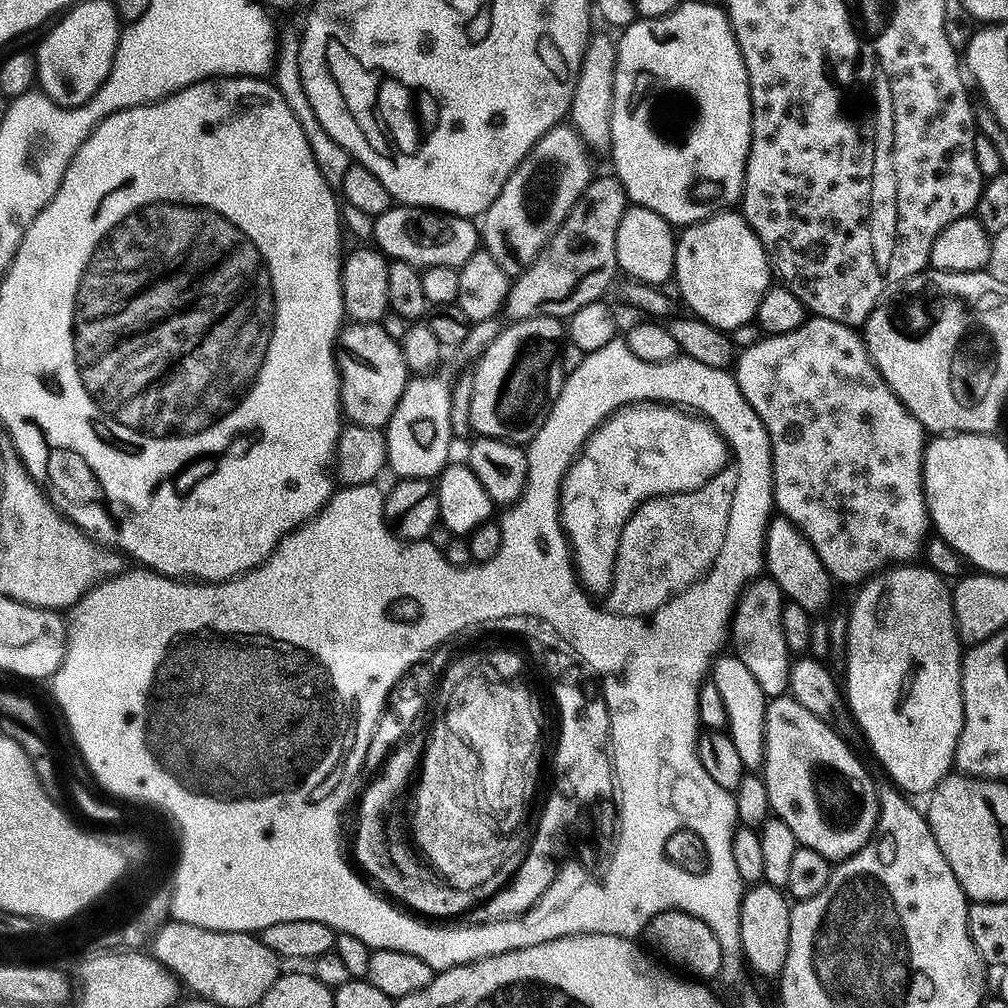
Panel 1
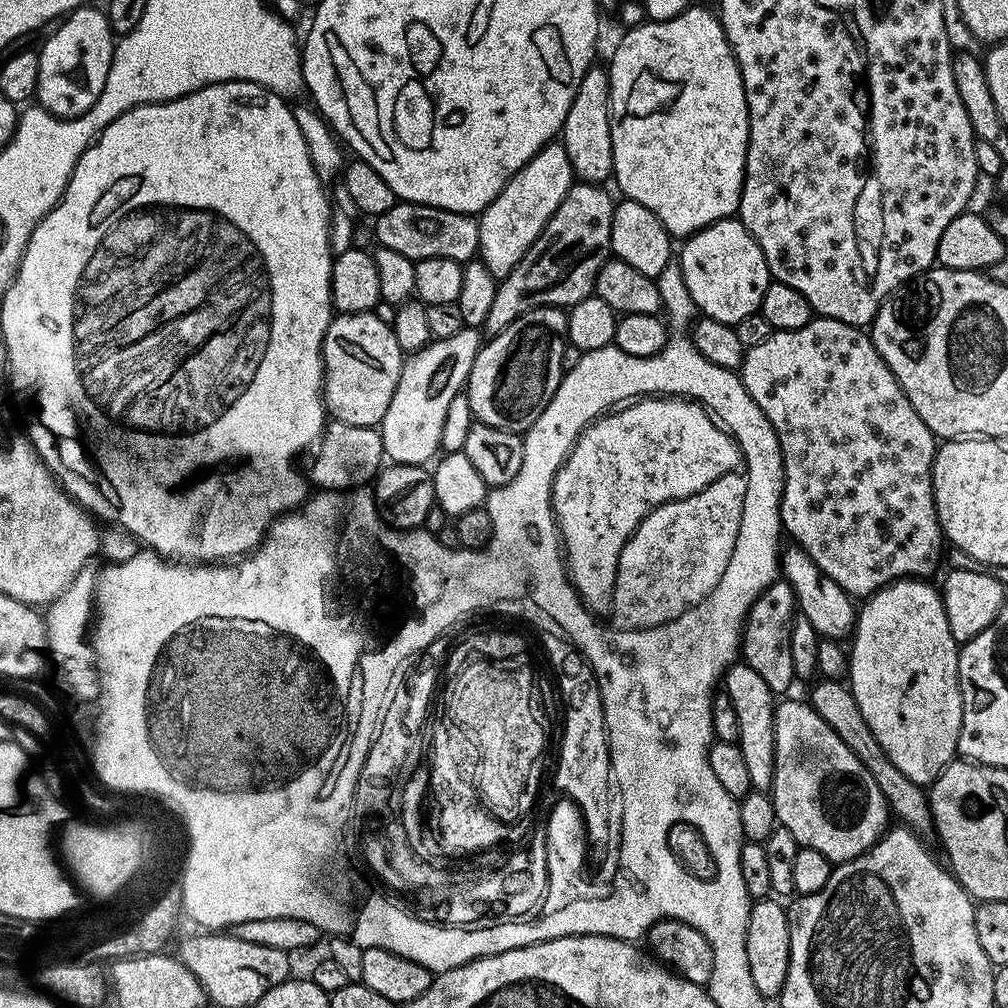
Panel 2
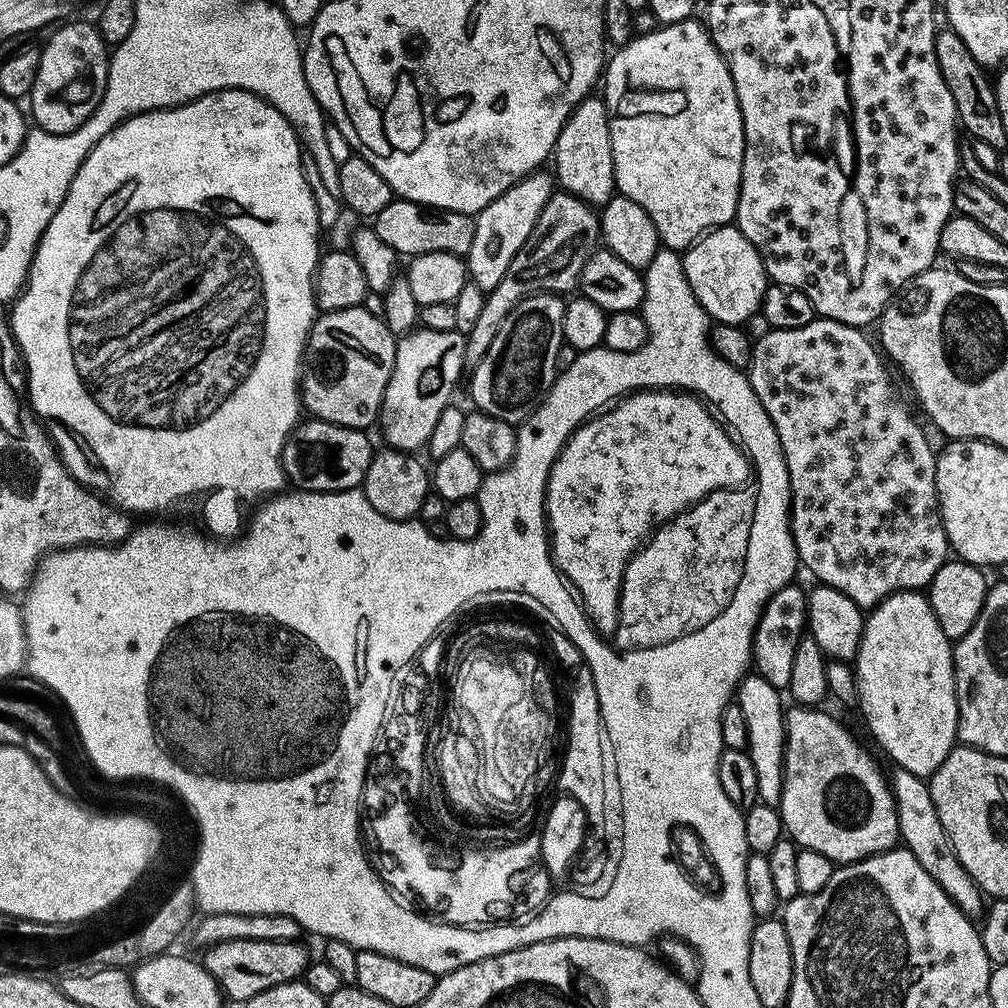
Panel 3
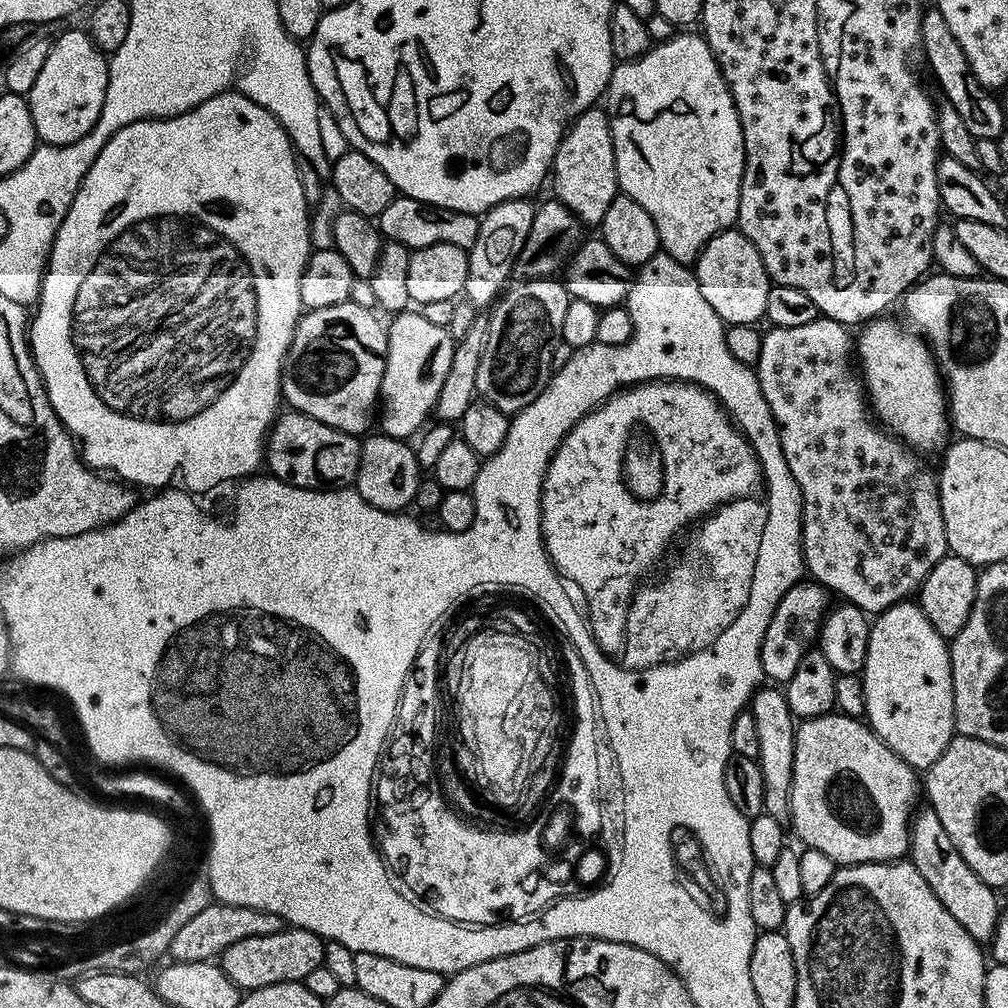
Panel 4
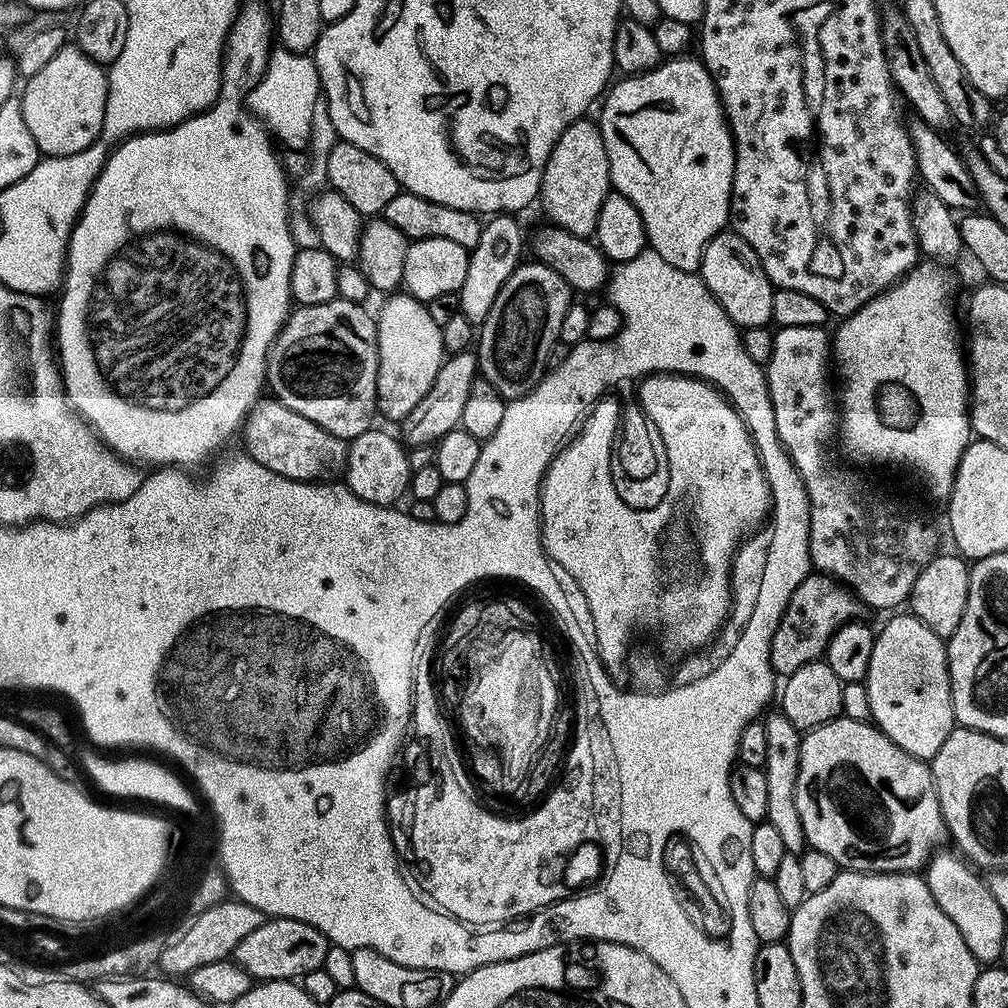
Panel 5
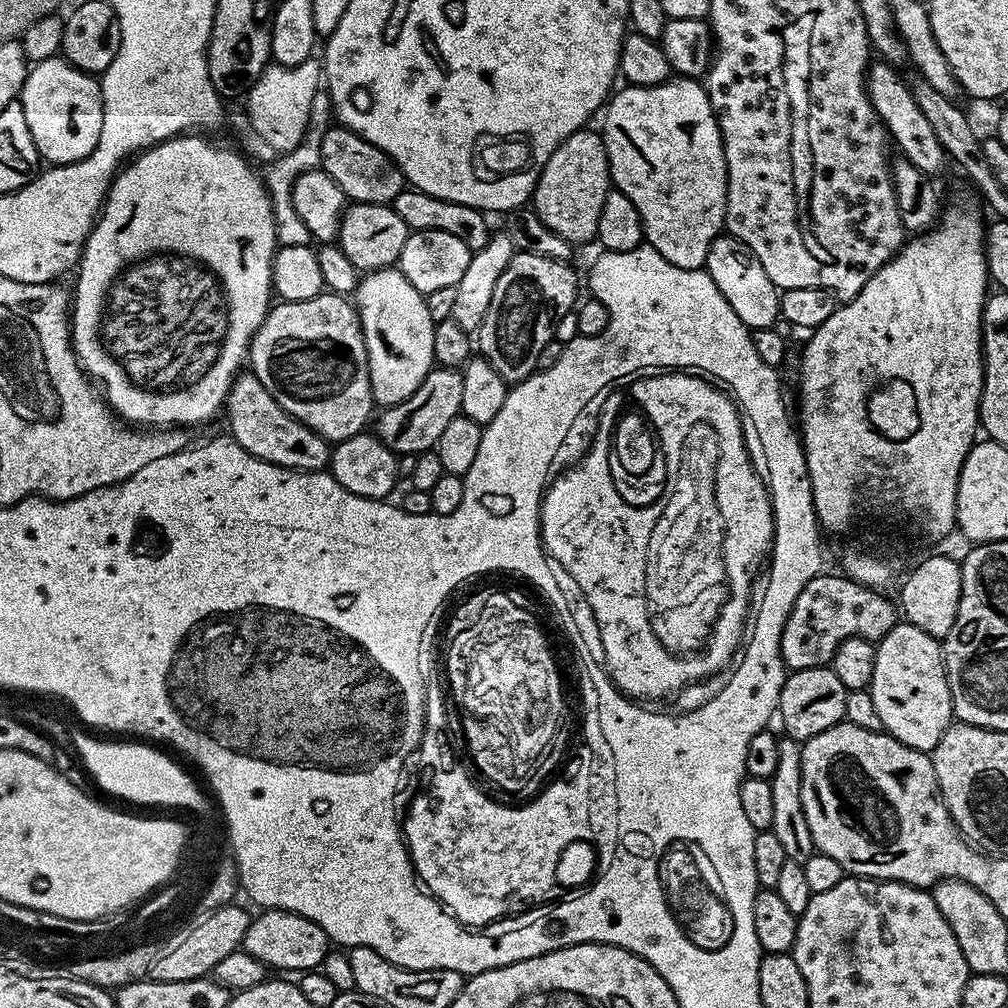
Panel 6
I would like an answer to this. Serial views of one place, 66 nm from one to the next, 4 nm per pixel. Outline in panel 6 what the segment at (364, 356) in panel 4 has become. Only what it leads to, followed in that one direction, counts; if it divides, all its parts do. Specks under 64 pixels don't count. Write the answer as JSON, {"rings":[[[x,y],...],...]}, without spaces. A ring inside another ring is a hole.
{"rings":[[[329,290],[321,292],[319,296],[310,298],[306,302],[286,300],[277,303],[277,305],[277,308],[276,305],[269,307],[268,315],[264,317],[262,326],[256,331],[252,339],[250,349],[251,375],[256,376],[258,382],[262,382],[262,386],[266,386],[266,390],[270,390],[270,398],[274,398],[274,402],[278,402],[278,406],[282,406],[282,410],[286,410],[295,420],[302,422],[310,430],[314,430],[323,440],[339,442],[350,438],[352,435],[363,433],[373,419],[374,411],[372,412],[372,408],[374,409],[374,401],[372,398],[372,383],[368,377],[368,351],[364,345],[364,330],[360,327],[359,311],[343,295],[337,295]]]}

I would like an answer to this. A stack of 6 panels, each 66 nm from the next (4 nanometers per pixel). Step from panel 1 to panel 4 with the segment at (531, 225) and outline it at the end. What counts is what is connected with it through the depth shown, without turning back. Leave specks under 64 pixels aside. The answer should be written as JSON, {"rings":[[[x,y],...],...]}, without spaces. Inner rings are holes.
{"rings":[[[528,198],[507,200],[488,209],[480,216],[480,229],[474,246],[468,252],[468,273],[463,295],[477,310],[487,309],[496,304],[498,297],[509,283],[508,275],[513,275],[520,251],[524,249],[530,226],[534,222],[536,208]]]}

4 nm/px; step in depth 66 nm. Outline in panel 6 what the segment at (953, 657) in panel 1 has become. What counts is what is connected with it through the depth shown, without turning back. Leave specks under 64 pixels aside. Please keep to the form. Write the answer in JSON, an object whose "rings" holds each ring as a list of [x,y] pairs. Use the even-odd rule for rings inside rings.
{"rings":[[[897,622],[876,644],[876,661],[870,685],[874,710],[878,710],[883,731],[906,746],[916,748],[920,752],[931,753],[938,746],[944,731],[953,723],[952,695],[948,685],[948,675],[944,669],[944,649],[941,641],[930,634],[918,630],[918,626],[907,622]]]}

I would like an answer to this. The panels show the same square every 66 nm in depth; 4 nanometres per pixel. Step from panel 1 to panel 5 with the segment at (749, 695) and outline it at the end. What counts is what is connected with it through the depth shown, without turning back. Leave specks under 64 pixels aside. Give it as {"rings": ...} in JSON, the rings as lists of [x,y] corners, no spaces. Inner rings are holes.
{"rings":[[[779,710],[773,712],[773,716],[765,715],[762,720],[766,730],[766,762],[763,766],[768,787],[768,809],[766,810],[768,819],[766,822],[776,827],[789,854],[799,854],[809,847],[806,830],[802,830],[802,818],[798,818],[798,806],[796,805],[802,732],[794,726],[794,722],[790,722],[790,718],[784,716],[783,712]]]}

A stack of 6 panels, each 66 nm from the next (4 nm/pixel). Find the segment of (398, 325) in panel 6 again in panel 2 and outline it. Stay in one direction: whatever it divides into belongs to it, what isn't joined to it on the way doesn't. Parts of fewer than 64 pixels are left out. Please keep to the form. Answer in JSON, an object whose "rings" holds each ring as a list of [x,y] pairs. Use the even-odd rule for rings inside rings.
{"rings":[[[464,327],[453,334],[451,338],[432,340],[422,350],[411,353],[404,361],[404,369],[398,378],[398,386],[394,390],[394,398],[390,398],[390,407],[387,408],[382,422],[378,426],[384,455],[392,464],[427,465],[437,459],[441,451],[442,426],[446,423],[446,410],[454,397],[465,391],[468,375],[474,366],[474,358],[482,347],[482,332],[479,327]]]}

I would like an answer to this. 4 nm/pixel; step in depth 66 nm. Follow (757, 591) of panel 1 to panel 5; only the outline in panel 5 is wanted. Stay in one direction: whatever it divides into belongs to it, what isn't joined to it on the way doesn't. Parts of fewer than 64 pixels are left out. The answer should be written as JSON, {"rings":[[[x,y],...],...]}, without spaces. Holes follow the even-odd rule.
{"rings":[[[810,574],[794,590],[786,610],[782,614],[782,622],[778,622],[778,630],[774,630],[774,642],[770,646],[770,662],[777,677],[786,678],[794,674],[802,665],[809,664],[812,660],[819,660],[828,651],[830,638],[840,628],[853,623],[862,610],[862,603],[840,581],[829,575]]]}

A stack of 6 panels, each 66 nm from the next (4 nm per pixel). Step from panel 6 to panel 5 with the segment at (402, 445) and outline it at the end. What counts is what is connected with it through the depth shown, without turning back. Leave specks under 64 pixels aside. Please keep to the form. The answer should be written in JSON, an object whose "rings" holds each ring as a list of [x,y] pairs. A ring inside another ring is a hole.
{"rings":[[[463,350],[453,352],[444,361],[444,365],[438,370],[438,378],[434,378],[434,386],[426,390],[426,398],[410,410],[410,414],[402,421],[404,436],[402,440],[405,445],[419,446],[422,444],[435,445],[450,430],[460,427],[462,409],[470,395],[470,386],[478,379],[478,356],[475,351]]]}

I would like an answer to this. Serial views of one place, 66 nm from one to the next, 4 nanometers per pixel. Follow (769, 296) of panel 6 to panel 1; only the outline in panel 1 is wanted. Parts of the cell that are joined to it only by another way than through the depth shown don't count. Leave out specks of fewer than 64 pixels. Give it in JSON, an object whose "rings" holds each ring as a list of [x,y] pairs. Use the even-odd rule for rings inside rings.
{"rings":[[[736,210],[713,212],[705,220],[687,225],[677,235],[674,258],[674,285],[688,307],[685,309],[729,334],[755,321],[758,302],[770,286],[768,255],[762,242],[743,215],[732,211]]]}

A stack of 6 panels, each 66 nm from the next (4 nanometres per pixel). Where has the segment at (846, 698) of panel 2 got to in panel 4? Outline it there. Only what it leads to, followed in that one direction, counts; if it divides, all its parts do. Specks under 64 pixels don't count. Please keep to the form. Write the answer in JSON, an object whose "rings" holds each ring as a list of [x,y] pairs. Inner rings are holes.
{"rings":[[[931,806],[921,807],[912,817],[910,825],[910,862],[926,878],[926,886],[934,890],[938,902],[950,910],[950,915],[962,925],[962,930],[970,934],[978,942],[991,941],[996,923],[1002,911],[1002,905],[996,901],[997,893],[958,854],[954,842],[950,842],[950,834],[942,830],[942,822]]]}

